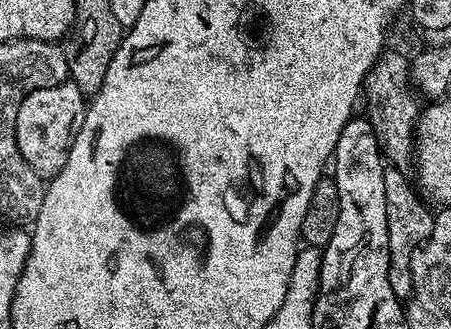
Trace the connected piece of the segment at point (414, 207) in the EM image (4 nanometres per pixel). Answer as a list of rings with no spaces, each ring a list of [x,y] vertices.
[[[384,167],[385,174],[385,218],[389,226],[389,286],[393,286],[393,294],[401,302],[411,298],[413,290],[413,254],[419,249],[420,244],[429,238],[435,225],[435,216],[423,203],[424,197],[417,191],[416,185],[407,181],[407,176],[402,167]]]

